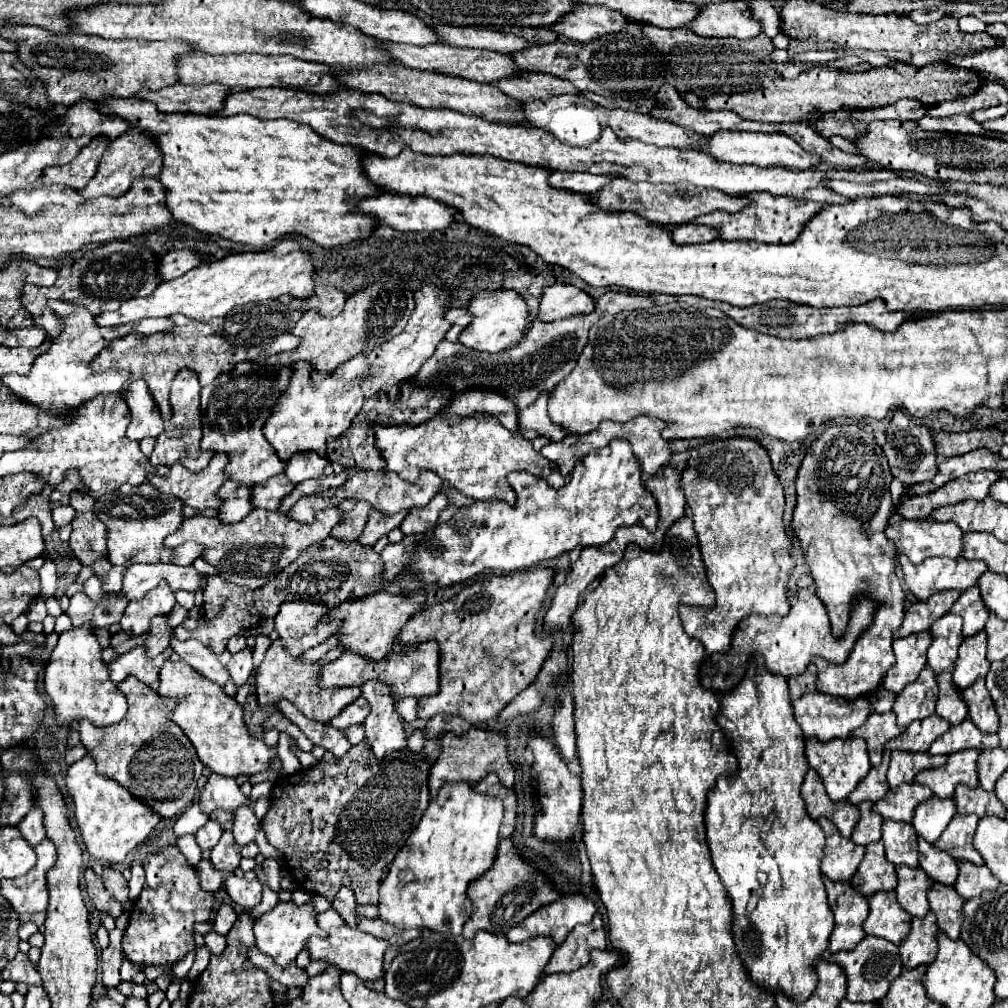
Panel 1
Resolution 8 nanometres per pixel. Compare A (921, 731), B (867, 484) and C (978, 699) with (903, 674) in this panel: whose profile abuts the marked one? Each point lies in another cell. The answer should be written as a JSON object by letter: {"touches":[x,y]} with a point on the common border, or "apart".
{"A":"apart","B":{"touches":[894,662]},"C":"apart"}

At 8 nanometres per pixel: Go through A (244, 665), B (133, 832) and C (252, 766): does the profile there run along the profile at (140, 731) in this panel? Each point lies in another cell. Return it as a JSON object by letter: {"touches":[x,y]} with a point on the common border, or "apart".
{"A":"apart","B":{"touches":[122,786]},"C":{"touches":[181,728]}}

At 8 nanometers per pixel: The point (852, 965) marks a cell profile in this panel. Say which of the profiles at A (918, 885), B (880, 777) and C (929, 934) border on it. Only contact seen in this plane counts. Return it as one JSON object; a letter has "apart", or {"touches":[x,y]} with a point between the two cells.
{"A":"apart","B":"apart","C":{"touches":[900,956]}}

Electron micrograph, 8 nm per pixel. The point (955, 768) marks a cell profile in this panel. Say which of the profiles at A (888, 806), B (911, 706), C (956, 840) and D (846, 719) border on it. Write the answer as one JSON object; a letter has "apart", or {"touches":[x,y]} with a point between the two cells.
{"A":{"touches":[926,785]},"B":"apart","C":"apart","D":"apart"}

